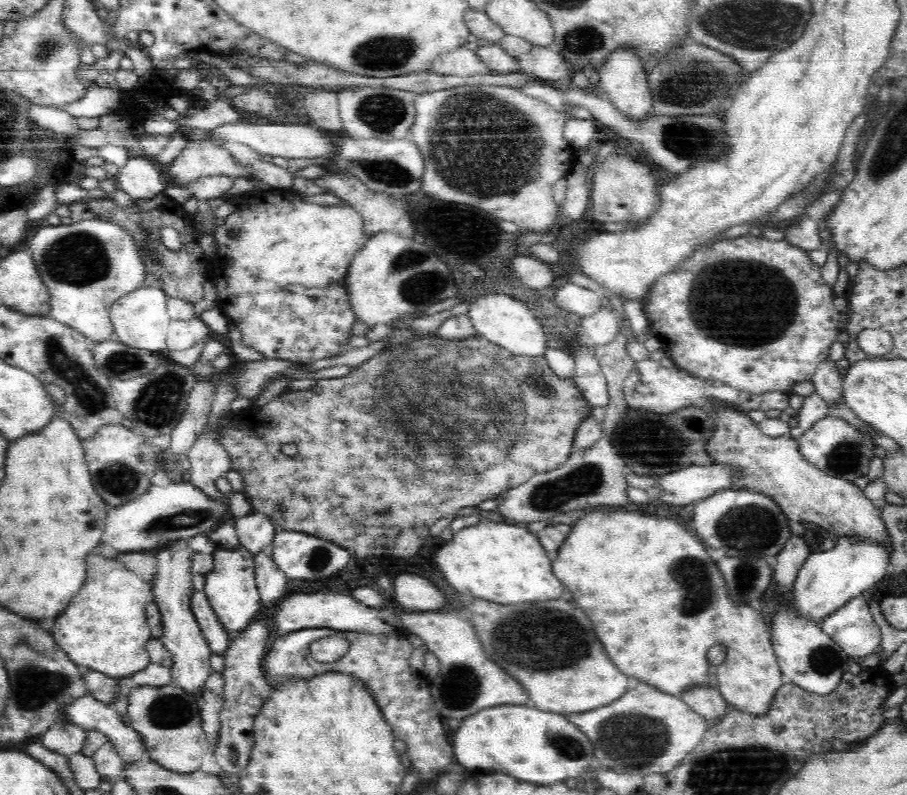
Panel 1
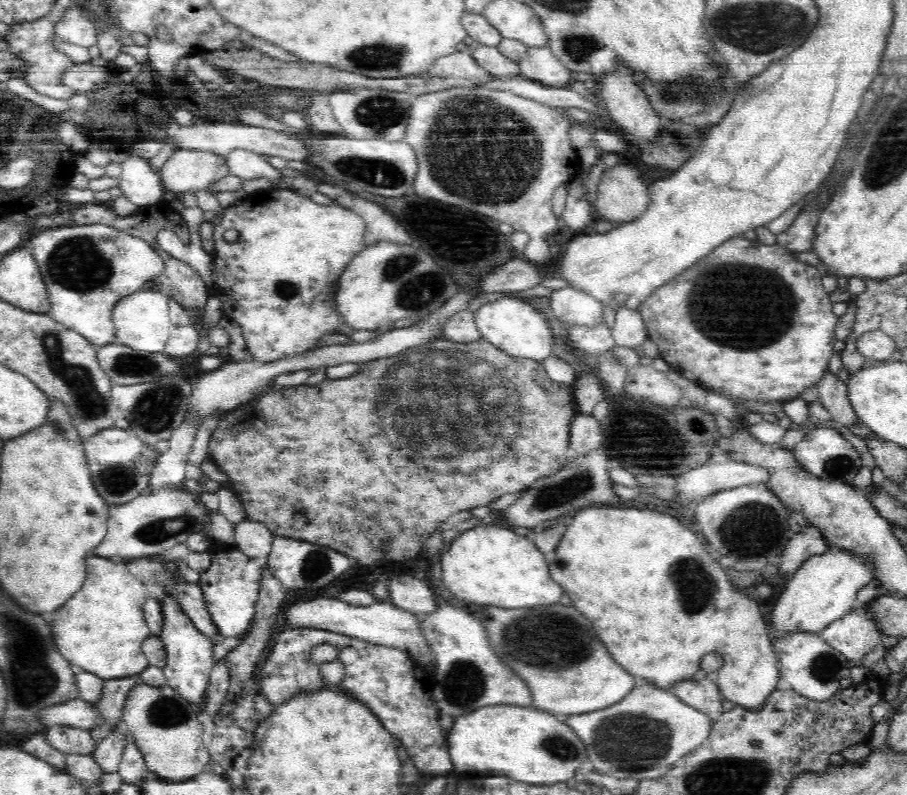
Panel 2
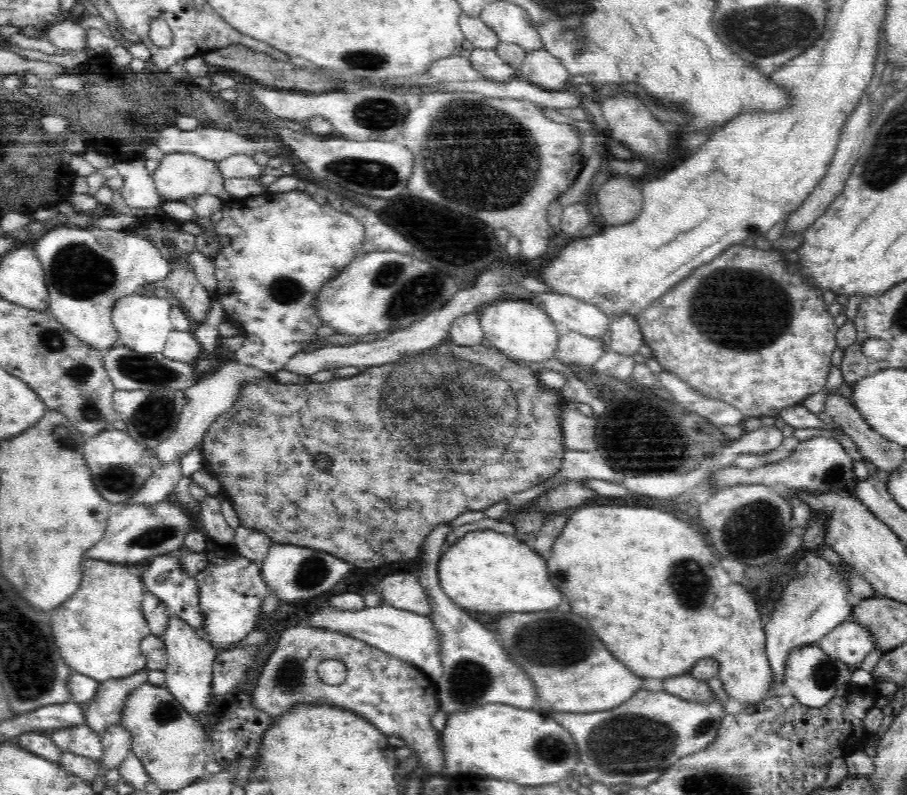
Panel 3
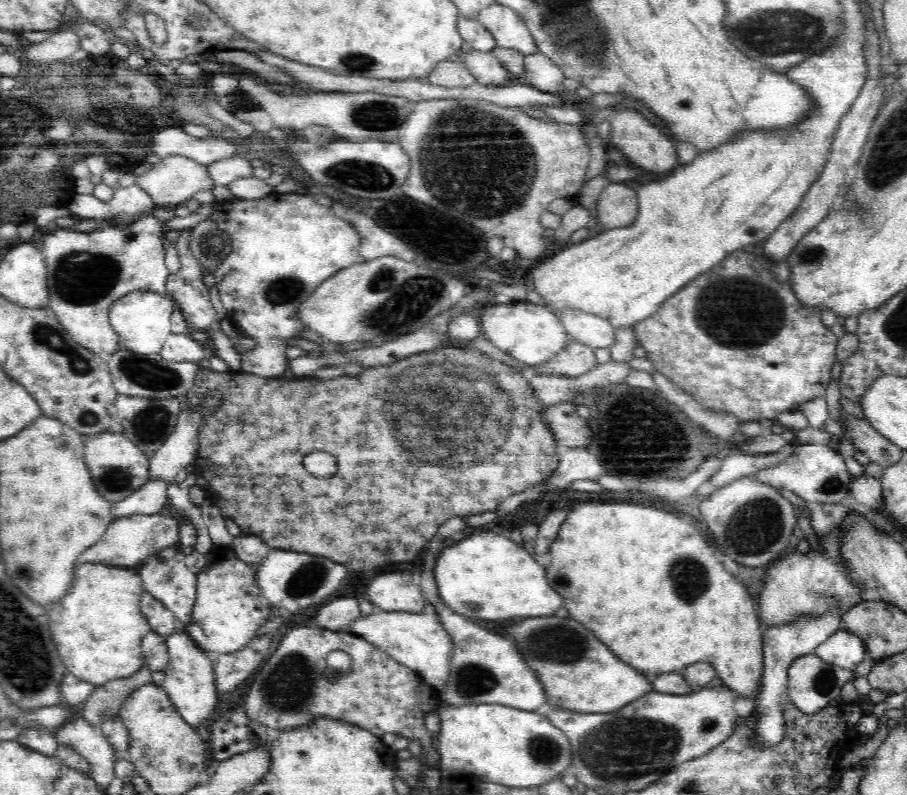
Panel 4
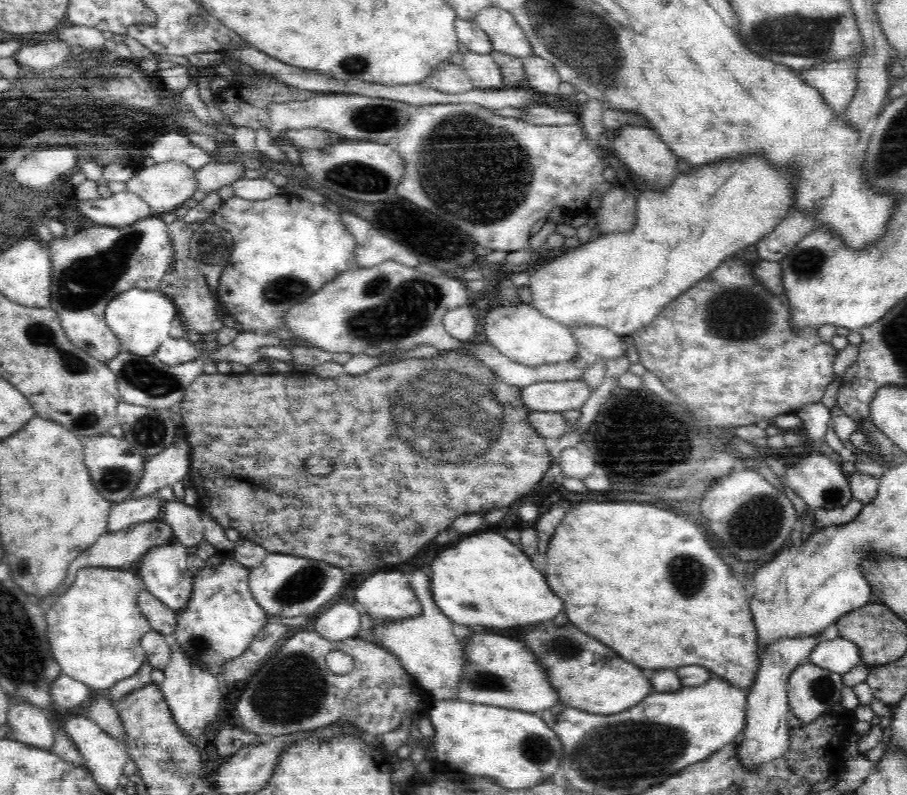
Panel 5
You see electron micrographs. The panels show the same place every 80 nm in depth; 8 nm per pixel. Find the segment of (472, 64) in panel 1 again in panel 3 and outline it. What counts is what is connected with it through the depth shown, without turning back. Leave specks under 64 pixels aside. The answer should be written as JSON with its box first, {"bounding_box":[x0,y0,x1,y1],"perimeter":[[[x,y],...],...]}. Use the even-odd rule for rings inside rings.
{"bounding_box":[429,52,483,82],"perimeter":[[[457,52],[452,56],[440,58],[432,63],[429,70],[430,78],[435,82],[466,82],[466,80],[478,80],[483,74],[473,69],[468,56],[465,53]]]}

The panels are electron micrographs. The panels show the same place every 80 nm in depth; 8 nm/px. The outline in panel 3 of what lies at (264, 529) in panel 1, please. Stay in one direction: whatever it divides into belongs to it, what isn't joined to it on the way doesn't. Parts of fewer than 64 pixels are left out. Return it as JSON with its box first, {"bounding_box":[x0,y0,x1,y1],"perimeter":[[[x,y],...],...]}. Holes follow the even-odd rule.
{"bounding_box":[230,525,273,563],"perimeter":[[[240,525],[235,529],[235,537],[230,547],[244,558],[261,563],[272,545],[273,542],[266,533]]]}

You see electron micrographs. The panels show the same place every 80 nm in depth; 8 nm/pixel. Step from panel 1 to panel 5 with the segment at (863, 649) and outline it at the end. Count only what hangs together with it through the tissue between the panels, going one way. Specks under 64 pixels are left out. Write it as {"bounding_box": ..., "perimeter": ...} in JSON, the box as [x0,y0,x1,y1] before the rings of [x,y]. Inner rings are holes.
{"bounding_box":[809,635,861,675],"perimeter":[[[833,635],[819,642],[809,654],[809,662],[840,675],[848,673],[861,660],[861,651],[849,639]]]}

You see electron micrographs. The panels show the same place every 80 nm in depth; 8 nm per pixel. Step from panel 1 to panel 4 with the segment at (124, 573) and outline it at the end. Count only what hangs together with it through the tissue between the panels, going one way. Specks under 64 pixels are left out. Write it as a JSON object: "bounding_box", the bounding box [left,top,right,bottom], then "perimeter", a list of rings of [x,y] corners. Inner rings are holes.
{"bounding_box":[47,562,151,687],"perimeter":[[[86,562],[77,566],[72,590],[62,596],[58,602],[47,608],[51,637],[57,646],[57,653],[66,665],[69,674],[80,680],[86,680],[97,687],[114,679],[130,677],[146,666],[141,640],[151,630],[141,611],[141,594],[145,591],[142,579],[134,570],[120,566],[108,566],[105,563]]]}

